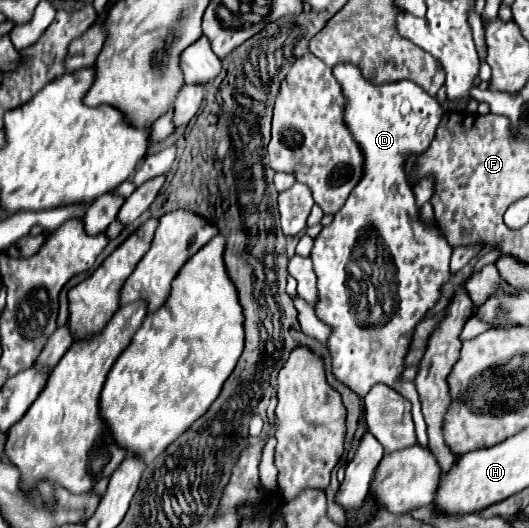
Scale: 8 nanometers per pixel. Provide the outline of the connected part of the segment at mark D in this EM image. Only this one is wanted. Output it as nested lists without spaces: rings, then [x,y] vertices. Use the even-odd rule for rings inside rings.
[[[337,64],[333,68],[333,76],[343,88],[343,96],[347,98],[345,106],[345,120],[359,142],[365,154],[365,174],[363,180],[351,190],[351,196],[343,204],[343,208],[335,214],[333,222],[321,230],[315,238],[315,246],[311,252],[313,268],[317,274],[317,292],[319,300],[315,304],[317,318],[331,326],[331,336],[327,338],[327,350],[331,354],[331,370],[333,376],[353,390],[357,396],[365,396],[371,386],[385,384],[399,390],[411,406],[411,416],[415,424],[417,442],[427,448],[427,426],[421,414],[421,402],[417,396],[415,384],[401,384],[401,374],[405,370],[405,356],[409,352],[409,344],[413,342],[415,326],[427,316],[427,312],[437,304],[441,298],[441,288],[449,280],[449,258],[451,248],[447,240],[439,234],[437,228],[425,226],[419,216],[419,208],[415,206],[415,196],[411,186],[405,178],[405,160],[411,154],[423,154],[443,118],[441,104],[423,92],[417,84],[403,80],[393,84],[373,86],[371,82],[363,80],[361,70],[353,64]]]

